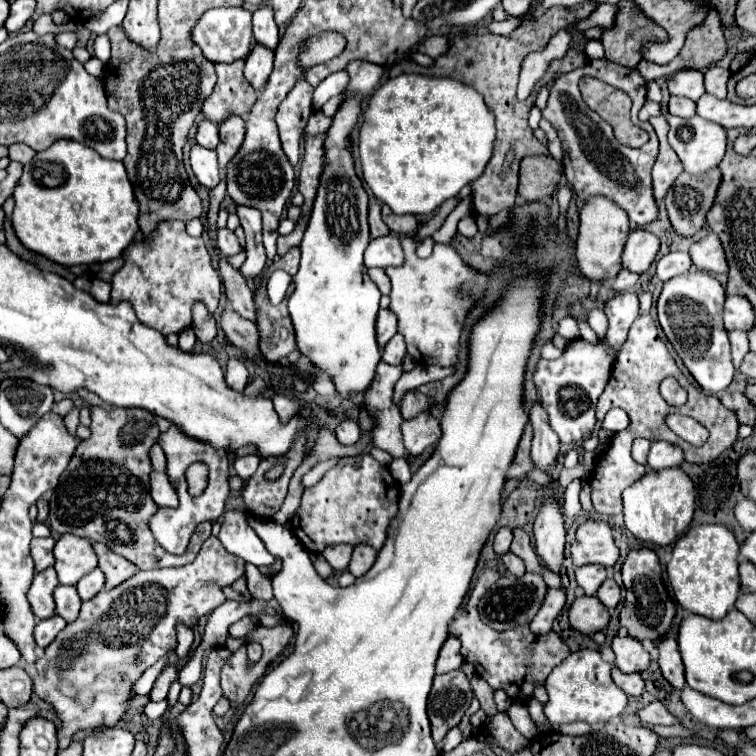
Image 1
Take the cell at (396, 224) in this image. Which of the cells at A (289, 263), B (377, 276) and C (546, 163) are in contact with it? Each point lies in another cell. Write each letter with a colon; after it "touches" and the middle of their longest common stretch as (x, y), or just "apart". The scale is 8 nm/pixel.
A: apart
B: apart
C: apart

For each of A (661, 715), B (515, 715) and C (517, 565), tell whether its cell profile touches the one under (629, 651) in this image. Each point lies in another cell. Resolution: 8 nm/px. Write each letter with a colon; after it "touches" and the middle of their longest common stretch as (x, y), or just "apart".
A: apart
B: apart
C: apart

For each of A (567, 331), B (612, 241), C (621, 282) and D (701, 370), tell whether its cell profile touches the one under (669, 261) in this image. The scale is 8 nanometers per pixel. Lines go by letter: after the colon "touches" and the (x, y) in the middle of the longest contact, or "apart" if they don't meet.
A: apart
B: apart
C: apart
D: touches (678, 275)

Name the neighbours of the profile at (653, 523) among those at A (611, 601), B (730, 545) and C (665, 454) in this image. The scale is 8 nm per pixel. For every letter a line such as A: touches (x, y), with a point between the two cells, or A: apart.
A: apart
B: touches (683, 534)
C: touches (664, 469)

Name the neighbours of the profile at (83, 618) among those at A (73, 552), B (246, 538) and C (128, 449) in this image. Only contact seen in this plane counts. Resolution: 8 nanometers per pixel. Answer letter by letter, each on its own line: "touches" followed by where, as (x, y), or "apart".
A: apart
B: touches (230, 551)
C: touches (175, 566)

